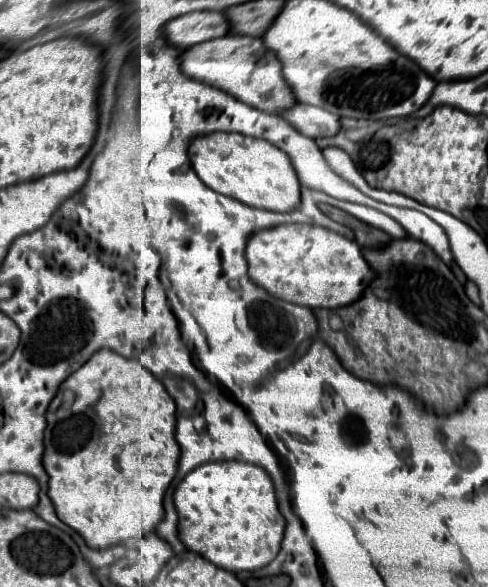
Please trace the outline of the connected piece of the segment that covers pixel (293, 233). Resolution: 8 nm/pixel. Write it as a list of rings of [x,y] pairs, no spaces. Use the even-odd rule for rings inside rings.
[[[287,223],[257,231],[247,243],[245,259],[249,265],[249,279],[255,285],[283,301],[311,309],[351,305],[373,279],[373,271],[355,241],[331,229],[305,223]]]

